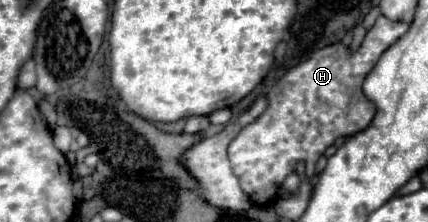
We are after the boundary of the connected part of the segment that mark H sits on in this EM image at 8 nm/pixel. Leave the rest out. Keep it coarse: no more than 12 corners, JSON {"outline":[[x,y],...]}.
{"outline":[[377,16],[269,88],[227,150],[253,204],[371,124],[363,80],[407,28]]}

